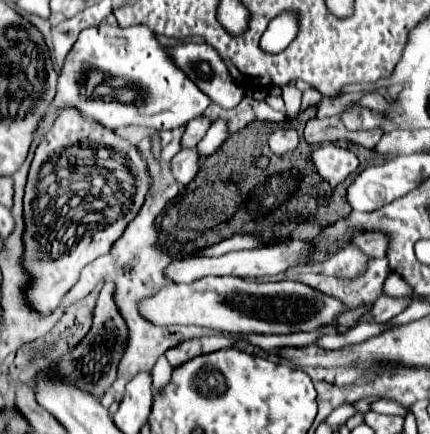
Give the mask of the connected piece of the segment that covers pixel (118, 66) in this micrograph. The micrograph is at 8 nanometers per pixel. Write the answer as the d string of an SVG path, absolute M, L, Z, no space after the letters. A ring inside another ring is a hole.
M98 25L84 29L66 57L66 63L58 77L58 89L52 99L50 109L38 125L36 137L40 139L46 129L46 119L54 117L66 107L78 109L86 119L96 121L108 129L124 125L142 125L152 129L174 129L186 125L190 119L202 117L210 99L168 59L166 49L156 41L154 33L144 27L118 27L118 25ZM118 85L130 85L136 95L130 101L124 95L114 93Z

